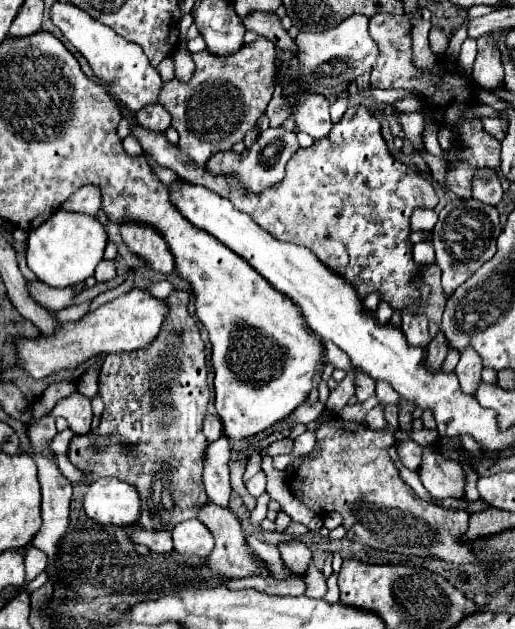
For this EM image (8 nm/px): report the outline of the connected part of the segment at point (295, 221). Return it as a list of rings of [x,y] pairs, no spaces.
[[[120,102],[118,108],[130,124],[130,136],[138,138],[144,154],[156,164],[228,198],[236,210],[246,212],[260,228],[278,240],[310,248],[328,268],[352,282],[362,298],[370,292],[380,292],[382,300],[388,300],[392,308],[416,308],[418,292],[408,282],[420,266],[412,262],[412,246],[408,242],[410,212],[418,206],[434,208],[438,196],[430,182],[388,152],[380,132],[380,120],[366,106],[348,108],[340,122],[332,124],[326,138],[316,140],[310,148],[300,148],[296,156],[290,158],[282,182],[258,196],[240,192],[240,186],[232,178],[212,176],[192,164],[162,132],[140,128],[132,112]]]

